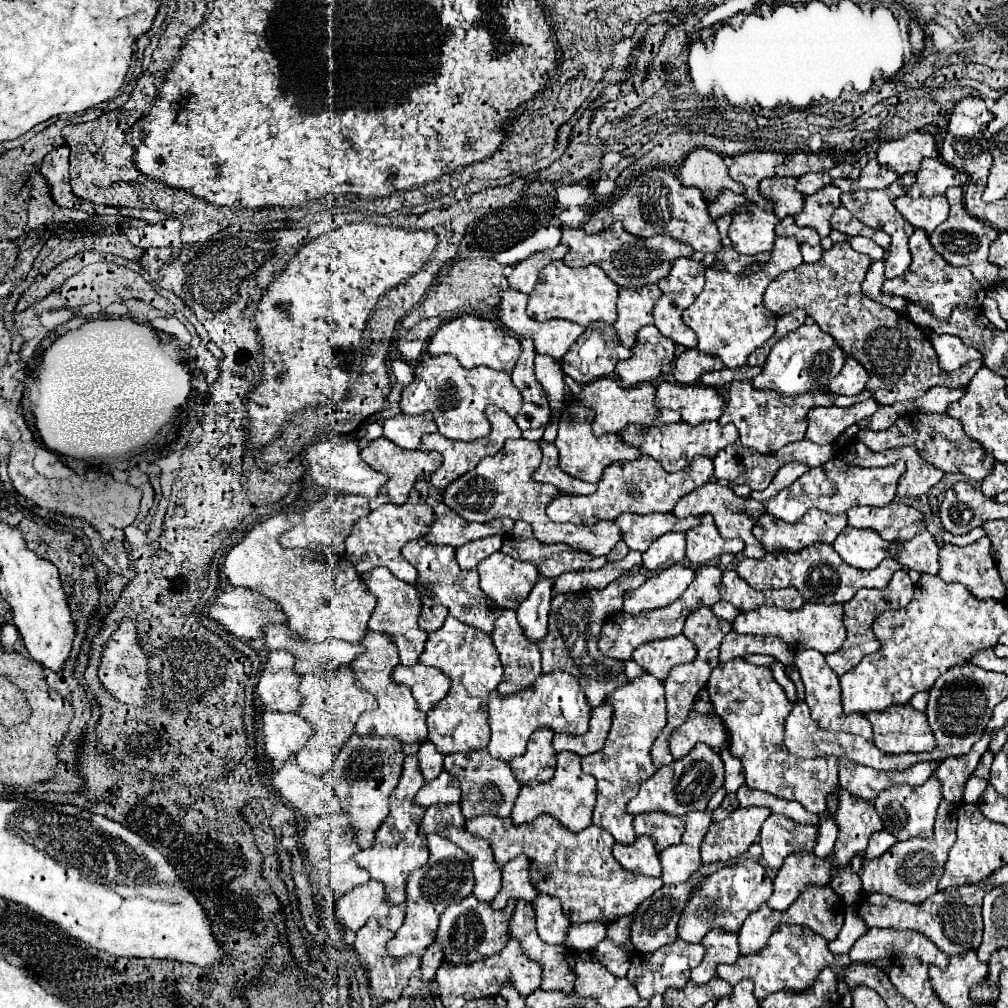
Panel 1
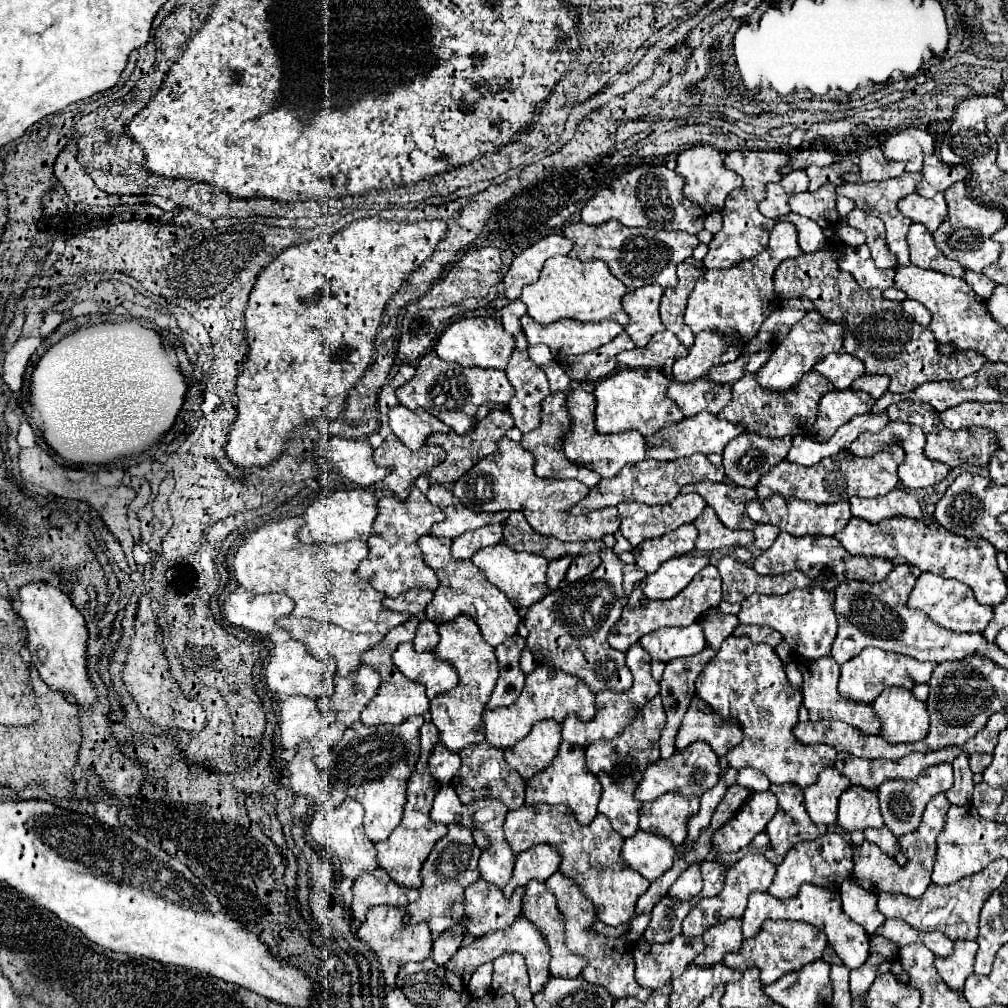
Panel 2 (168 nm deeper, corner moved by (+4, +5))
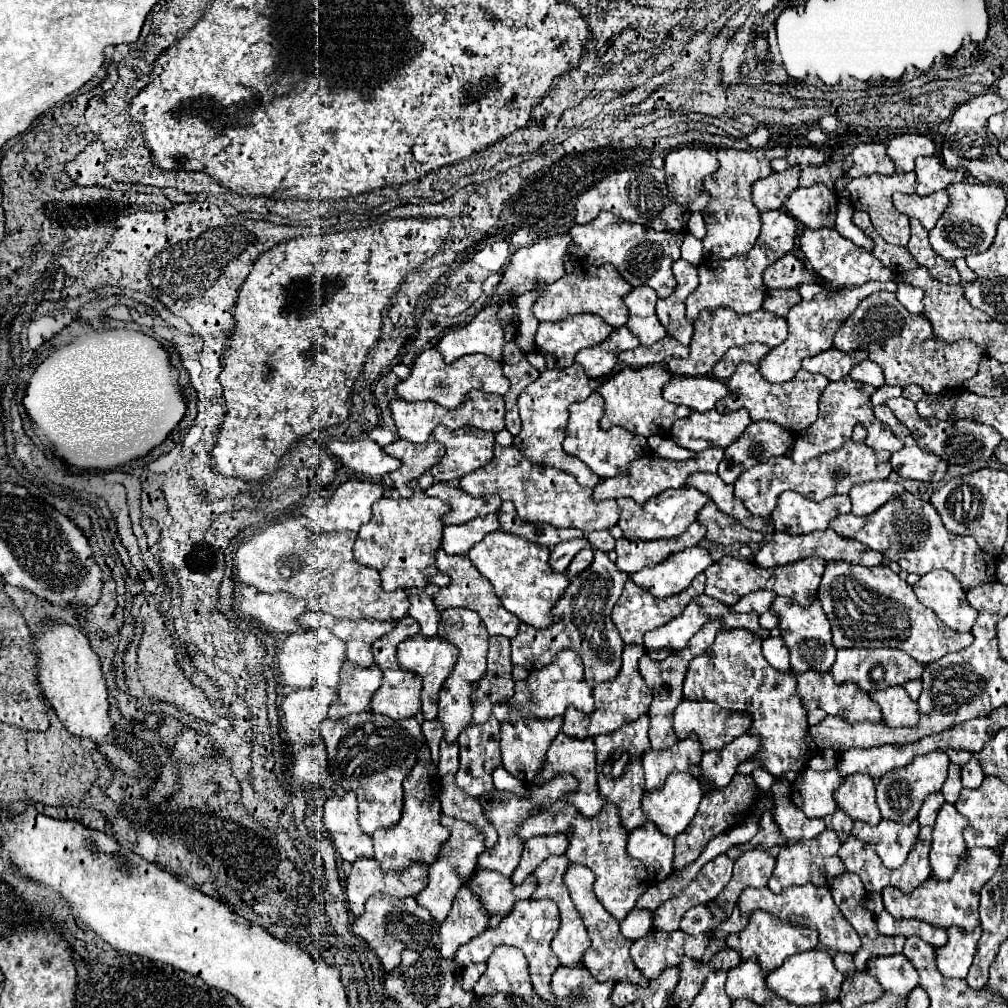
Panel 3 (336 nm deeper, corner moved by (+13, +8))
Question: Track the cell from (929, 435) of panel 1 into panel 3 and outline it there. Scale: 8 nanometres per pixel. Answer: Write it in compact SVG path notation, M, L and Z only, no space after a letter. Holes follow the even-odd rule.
M897 397L897 399L889 399L887 407L891 407L891 411L895 413L895 417L911 431L913 439L917 441L917 445L925 451L931 451L939 457L943 457L947 463L971 463L971 461L979 461L979 459L991 459L995 445L999 445L1001 437L993 427L987 427L983 423L975 423L971 419L963 419L963 421L939 421L935 417L921 417L915 409L915 403L905 399L905 397Z

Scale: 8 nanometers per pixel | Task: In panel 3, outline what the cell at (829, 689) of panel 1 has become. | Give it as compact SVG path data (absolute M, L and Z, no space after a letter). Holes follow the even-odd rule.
M805 671L801 675L797 675L797 683L799 683L799 695L803 705L807 705L807 709L823 709L829 715L835 717L843 717L847 723L859 723L859 721L871 721L871 723L879 723L881 721L881 713L879 713L879 705L875 705L875 701L871 701L871 697L867 693L863 693L855 683L843 683L843 685L835 685L831 673L817 673L817 671Z

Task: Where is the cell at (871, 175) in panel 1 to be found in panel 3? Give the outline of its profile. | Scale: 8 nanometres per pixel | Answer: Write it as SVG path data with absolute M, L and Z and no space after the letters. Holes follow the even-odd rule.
M883 143L857 145L851 153L851 157L853 157L853 167L847 171L847 175L851 179L863 177L863 175L873 175L873 173L881 173L881 175L893 175L895 173L895 165L887 157Z

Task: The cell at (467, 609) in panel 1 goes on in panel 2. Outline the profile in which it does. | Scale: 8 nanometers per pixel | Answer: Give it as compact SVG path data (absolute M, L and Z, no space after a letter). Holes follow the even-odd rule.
M422 536L418 540L418 546L424 554L424 562L436 572L440 586L434 590L432 602L426 606L428 620L434 620L434 624L442 624L452 620L454 616L472 616L472 620L478 624L484 640L490 646L502 644L508 636L518 632L520 614L514 608L514 604L506 598L504 592L500 592L496 586L492 586L484 574L472 564L472 560L454 560L450 554L452 540L448 538L434 538L434 536Z

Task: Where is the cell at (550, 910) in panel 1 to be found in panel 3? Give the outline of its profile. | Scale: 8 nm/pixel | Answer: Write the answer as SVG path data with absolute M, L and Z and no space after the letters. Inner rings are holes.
M573 863L565 873L565 885L569 887L571 899L577 907L577 911L581 913L585 927L589 931L589 937L591 937L591 947L583 955L585 967L591 971L591 975L597 981L607 981L607 979L623 981L623 979L627 979L637 987L647 987L649 979L643 977L643 973L639 973L639 969L635 969L635 963L631 961L631 955L629 955L633 941L621 935L619 923L607 913L607 909L603 909L603 905L599 905L599 899L595 897L595 891L593 891L593 883L595 883L595 873L591 873L591 869L587 869L583 865Z

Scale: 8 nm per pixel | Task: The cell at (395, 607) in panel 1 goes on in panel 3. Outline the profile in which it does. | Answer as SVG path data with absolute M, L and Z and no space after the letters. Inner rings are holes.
M427 585L425 589L417 589L417 593L409 599L413 603L413 617L421 625L421 633L425 637L435 637L437 635L437 625L439 625L439 611L433 603L433 595L439 591L437 585Z

